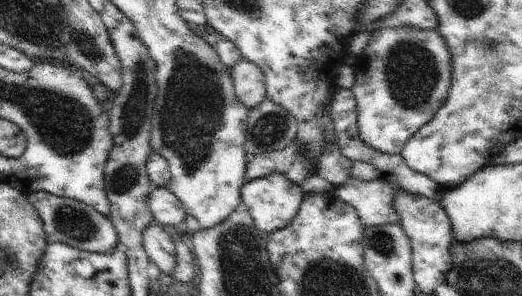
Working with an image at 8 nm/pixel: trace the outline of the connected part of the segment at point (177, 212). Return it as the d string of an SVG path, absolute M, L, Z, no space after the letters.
M156 186L146 200L155 222L161 225L177 225L185 220L186 211L168 186Z

